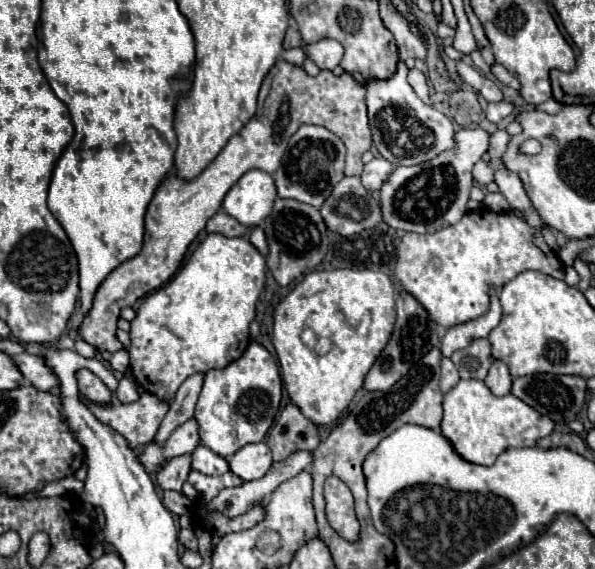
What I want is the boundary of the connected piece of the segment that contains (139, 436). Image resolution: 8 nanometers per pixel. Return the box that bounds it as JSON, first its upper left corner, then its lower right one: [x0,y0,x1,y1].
[81,392,171,450]

